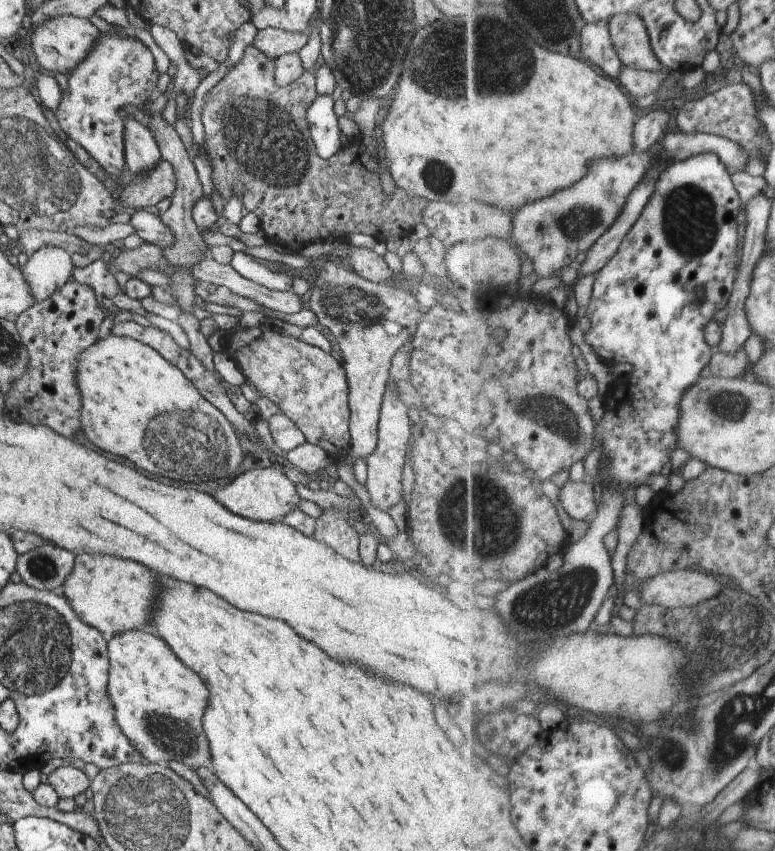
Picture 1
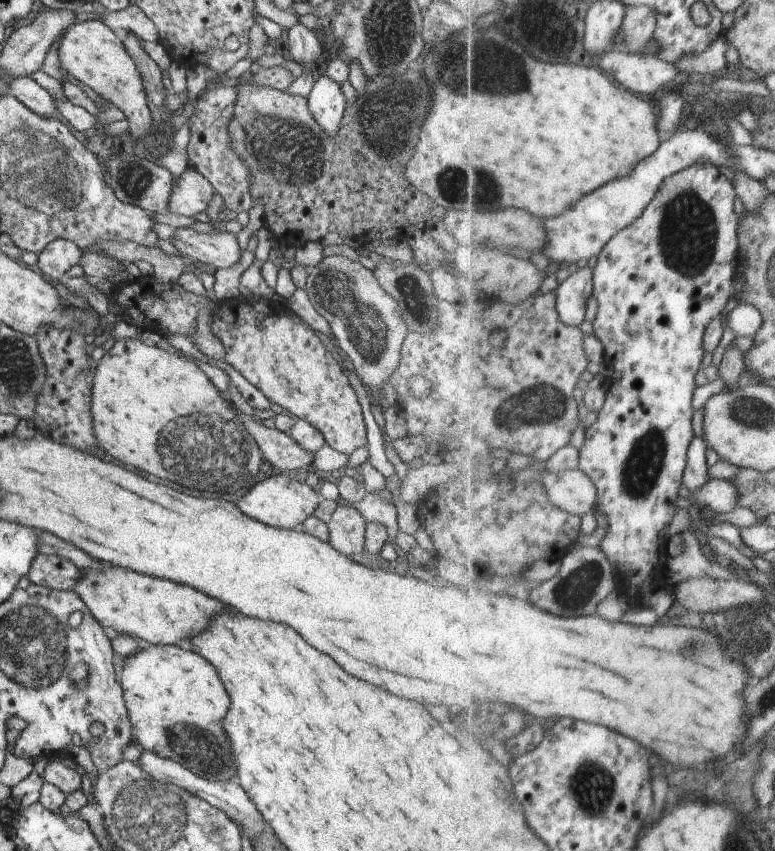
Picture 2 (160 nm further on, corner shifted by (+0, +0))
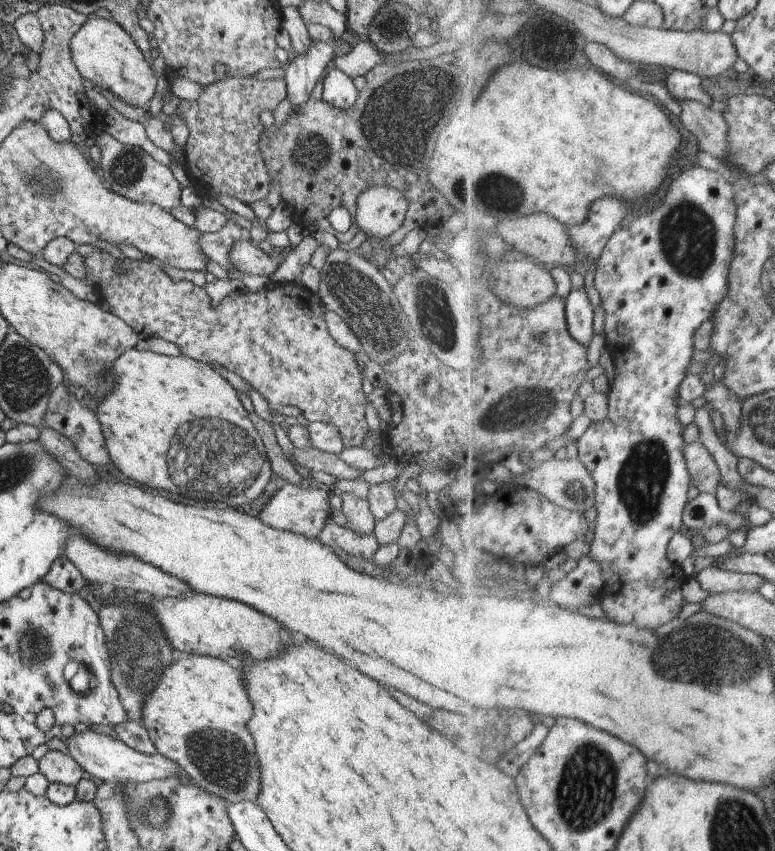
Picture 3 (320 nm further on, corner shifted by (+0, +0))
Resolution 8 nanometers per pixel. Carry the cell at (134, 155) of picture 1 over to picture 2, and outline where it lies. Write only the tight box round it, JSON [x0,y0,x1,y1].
[58,19,152,140]

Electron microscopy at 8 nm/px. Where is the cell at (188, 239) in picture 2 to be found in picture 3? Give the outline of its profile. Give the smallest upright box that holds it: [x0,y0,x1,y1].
[229,237,285,277]

